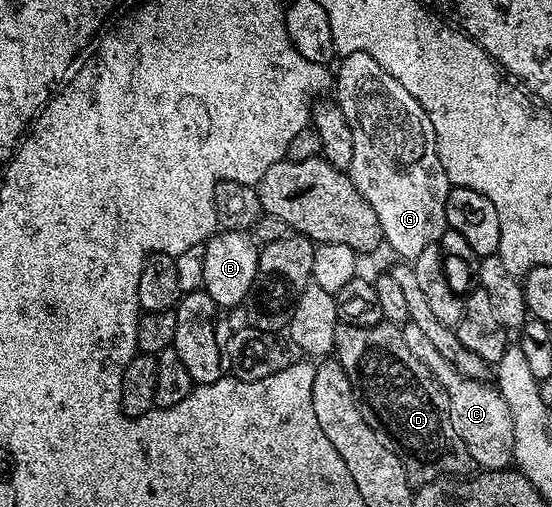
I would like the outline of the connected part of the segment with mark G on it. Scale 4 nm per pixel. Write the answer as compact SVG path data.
M349 53L338 65L339 70L336 68L333 73L333 97L353 135L353 163L349 170L351 182L357 191L361 191L365 203L373 207L377 223L381 223L386 248L391 248L399 256L396 258L413 259L421 255L425 247L439 245L443 233L448 232L445 199L453 186L445 175L445 167L441 167L433 123L429 123L425 107L421 107L421 103L417 103L417 99L413 99L413 95L409 95L409 91L405 91L405 87L401 87L401 83L397 83L397 79L393 79L393 75L373 59L373 55Z

